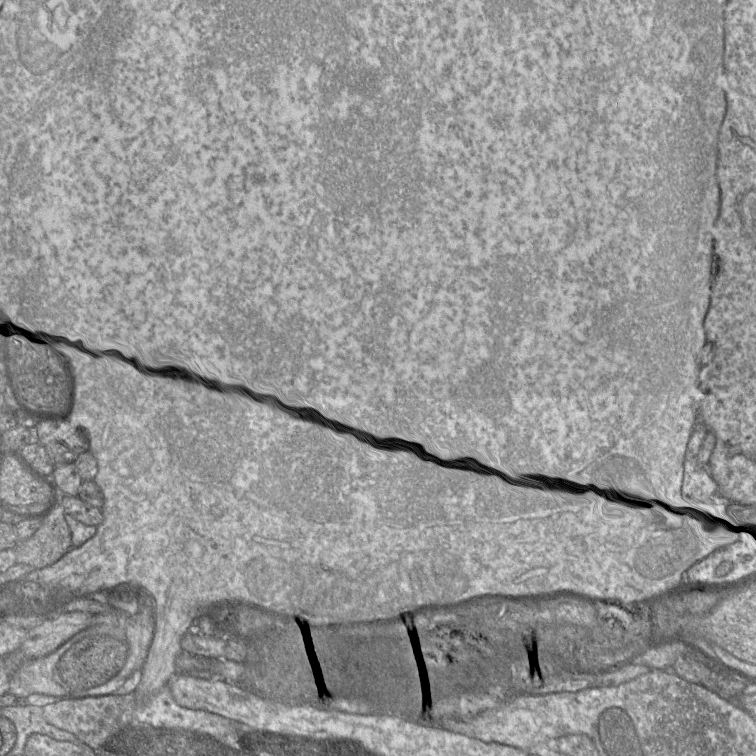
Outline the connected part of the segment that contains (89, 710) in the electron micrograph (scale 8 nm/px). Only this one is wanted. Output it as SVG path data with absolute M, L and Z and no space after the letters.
M119 695L60 699L42 707L44 719L51 725L74 734L92 749L101 749L119 730Z

